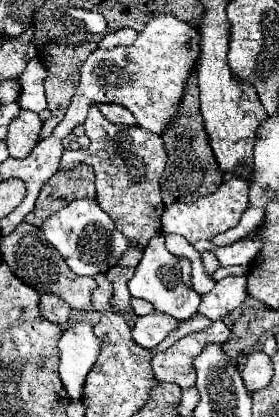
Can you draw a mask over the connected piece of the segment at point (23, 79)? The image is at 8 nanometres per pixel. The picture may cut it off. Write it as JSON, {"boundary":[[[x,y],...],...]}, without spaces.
{"boundary":[[[37,58],[27,62],[25,72],[17,78],[17,82],[21,84],[21,96],[17,98],[17,104],[21,108],[31,112],[41,112],[47,108],[45,86],[43,86],[45,76],[47,72]]]}

